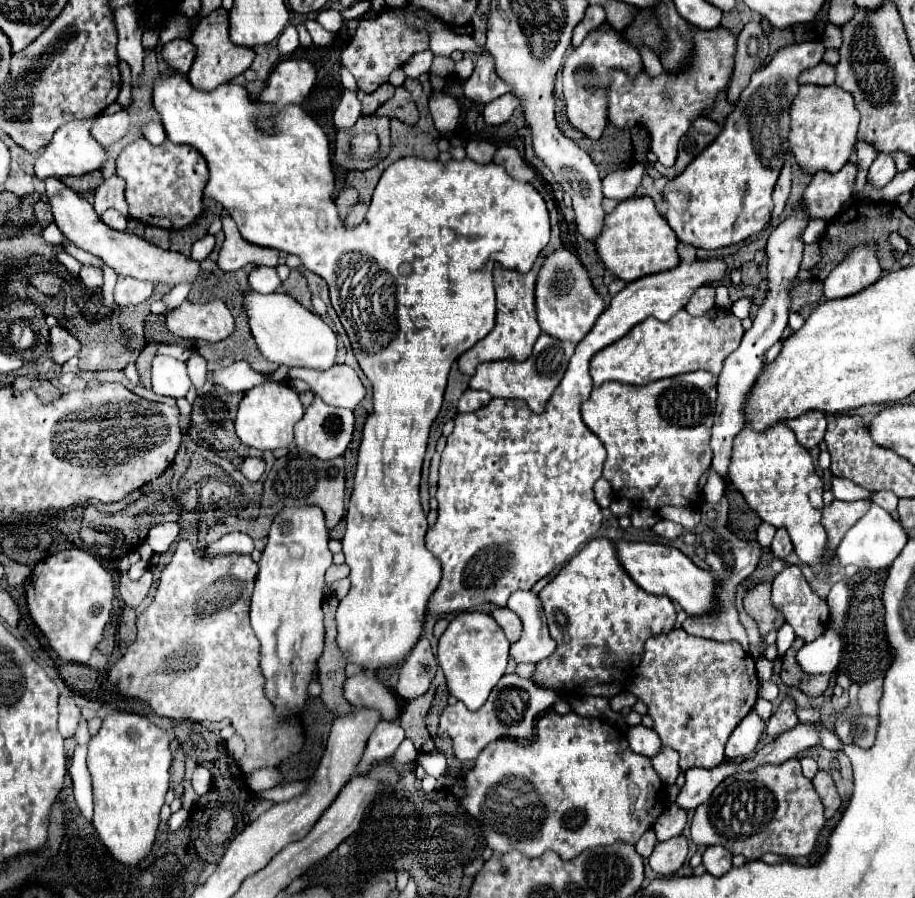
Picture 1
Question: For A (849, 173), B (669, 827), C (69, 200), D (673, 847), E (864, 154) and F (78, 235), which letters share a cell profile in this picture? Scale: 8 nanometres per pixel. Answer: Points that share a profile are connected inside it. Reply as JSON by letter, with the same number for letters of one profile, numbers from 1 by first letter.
{"A":1,"B":2,"C":3,"D":4,"E":5,"F":3}

